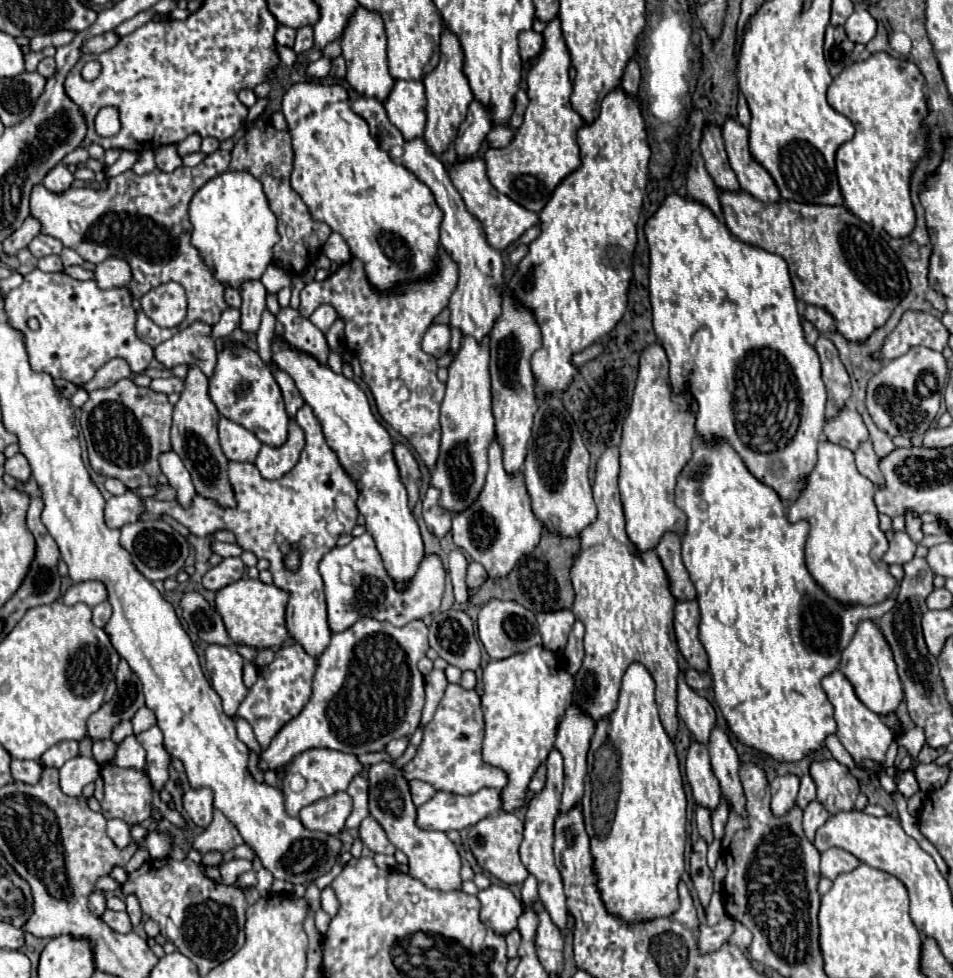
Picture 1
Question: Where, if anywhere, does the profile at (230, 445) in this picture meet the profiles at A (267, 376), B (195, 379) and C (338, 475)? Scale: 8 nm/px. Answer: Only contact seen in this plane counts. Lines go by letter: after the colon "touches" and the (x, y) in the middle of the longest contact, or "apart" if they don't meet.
A: touches (243, 426)
B: touches (219, 441)
C: touches (241, 461)

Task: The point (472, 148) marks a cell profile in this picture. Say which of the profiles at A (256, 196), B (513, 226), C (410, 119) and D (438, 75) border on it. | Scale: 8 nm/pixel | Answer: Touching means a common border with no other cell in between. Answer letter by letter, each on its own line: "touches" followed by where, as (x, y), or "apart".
A: apart
B: touches (466, 159)
C: apart
D: touches (463, 121)

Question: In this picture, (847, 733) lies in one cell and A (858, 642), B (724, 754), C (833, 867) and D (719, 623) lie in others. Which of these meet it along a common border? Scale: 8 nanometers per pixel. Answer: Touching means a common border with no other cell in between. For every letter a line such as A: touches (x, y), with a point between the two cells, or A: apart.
A: touches (856, 693)
B: apart
C: apart
D: touches (828, 698)

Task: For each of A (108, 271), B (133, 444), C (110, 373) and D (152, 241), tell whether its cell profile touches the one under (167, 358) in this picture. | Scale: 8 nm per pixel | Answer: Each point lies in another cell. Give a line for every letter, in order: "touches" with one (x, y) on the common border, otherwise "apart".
A: apart
B: apart
C: apart
D: touches (183, 329)

